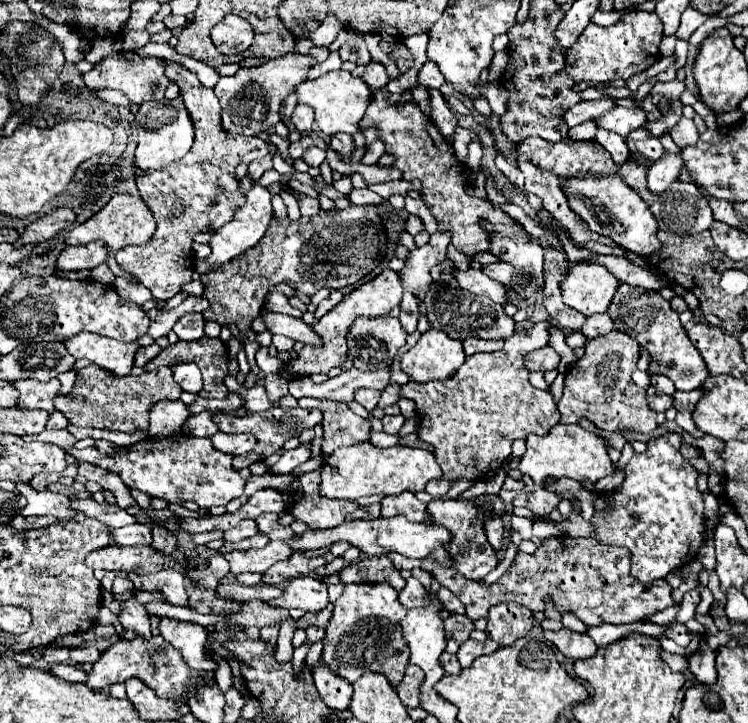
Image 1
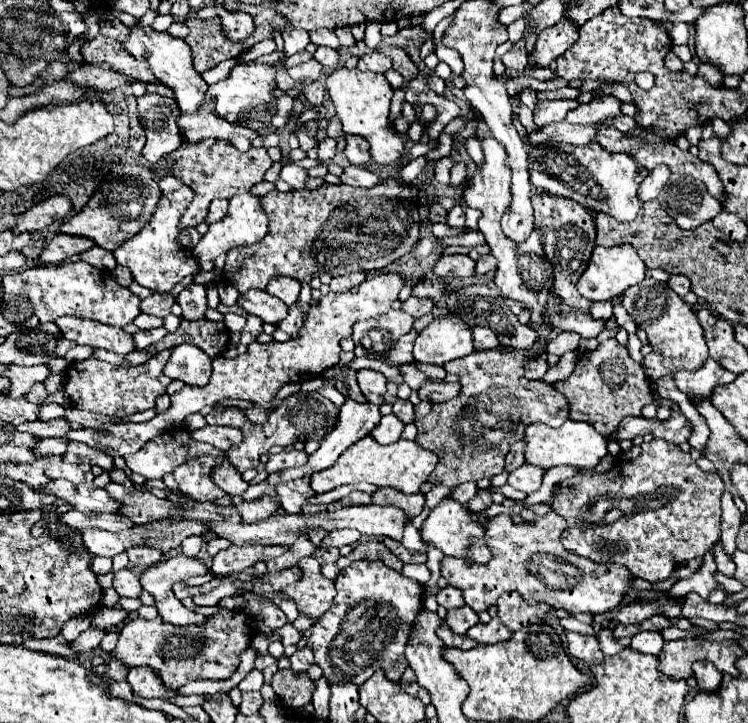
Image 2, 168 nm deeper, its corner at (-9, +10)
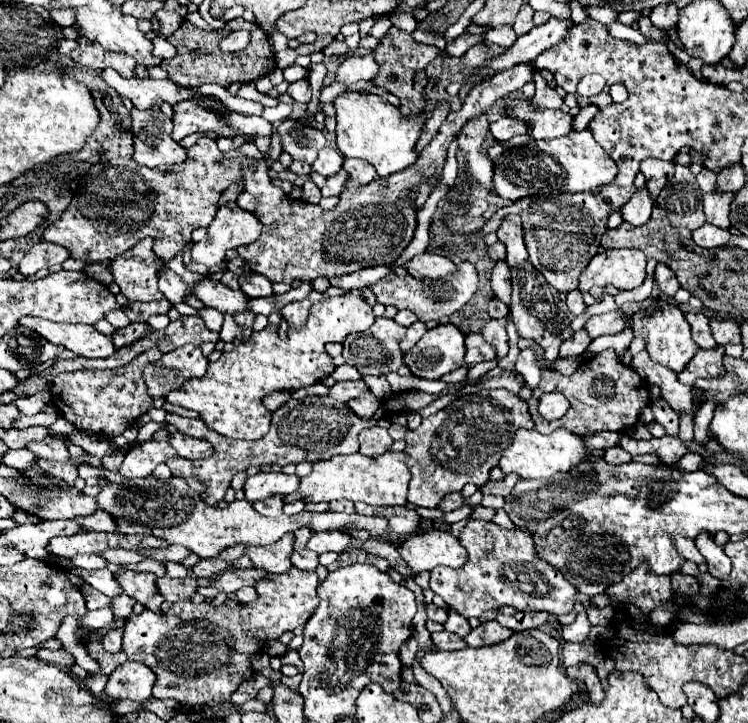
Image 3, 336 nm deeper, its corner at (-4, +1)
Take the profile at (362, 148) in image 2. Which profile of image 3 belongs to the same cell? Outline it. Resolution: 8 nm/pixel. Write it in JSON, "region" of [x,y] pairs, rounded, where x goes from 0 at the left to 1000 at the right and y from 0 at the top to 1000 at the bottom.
{"region":[[[463,220],[460,234],[468,242],[468,256],[487,256],[503,248],[503,234],[484,220]]]}

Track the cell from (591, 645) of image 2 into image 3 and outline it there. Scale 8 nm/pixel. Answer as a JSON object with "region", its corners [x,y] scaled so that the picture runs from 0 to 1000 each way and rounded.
{"region":[[[773,917],[773,920],[765,920],[757,925],[757,931],[770,939],[770,942],[778,942],[778,947],[783,950],[786,956],[786,967],[791,972],[802,972],[807,967],[807,953],[805,953],[805,945],[802,945],[802,936],[797,934],[797,925],[786,917]]]}

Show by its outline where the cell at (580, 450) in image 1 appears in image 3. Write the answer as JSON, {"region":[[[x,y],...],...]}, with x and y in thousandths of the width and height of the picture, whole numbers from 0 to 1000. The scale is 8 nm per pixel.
{"region":[[[693,593],[684,615],[671,627],[668,646],[674,654],[690,654],[698,663],[738,663],[746,654],[762,654],[794,627],[781,615],[781,604],[757,593],[743,593],[735,602],[722,602],[717,593]]]}

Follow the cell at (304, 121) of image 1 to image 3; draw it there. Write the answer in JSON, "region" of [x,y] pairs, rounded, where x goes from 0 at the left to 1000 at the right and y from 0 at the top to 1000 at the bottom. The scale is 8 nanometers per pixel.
{"region":[[[409,109],[396,112],[396,115],[388,115],[388,120],[385,120],[385,131],[388,131],[396,142],[406,142],[406,145],[412,145],[412,142],[417,140],[414,115],[412,115]]]}

